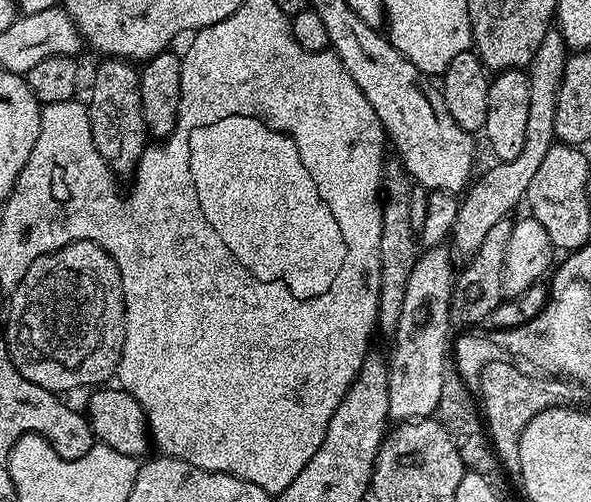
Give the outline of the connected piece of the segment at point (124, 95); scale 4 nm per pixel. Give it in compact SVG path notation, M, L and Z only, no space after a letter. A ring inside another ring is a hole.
M106 58L94 72L94 85L90 88L88 115L92 142L100 150L100 158L119 177L129 177L137 168L144 150L148 147L148 133L144 126L144 114L140 110L139 69L129 60Z

